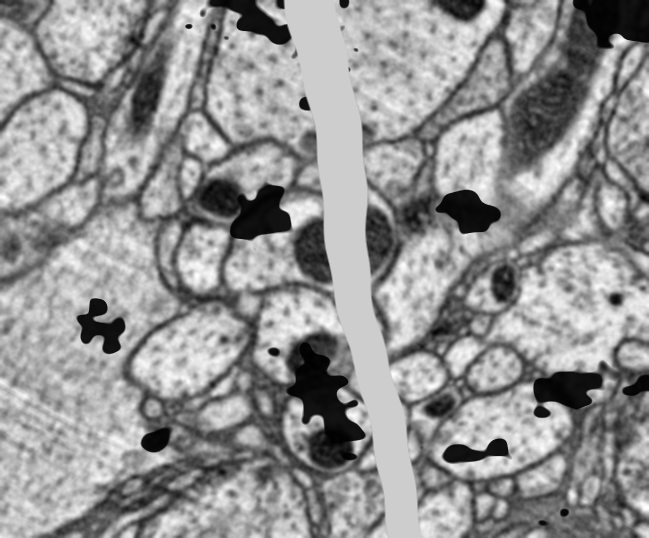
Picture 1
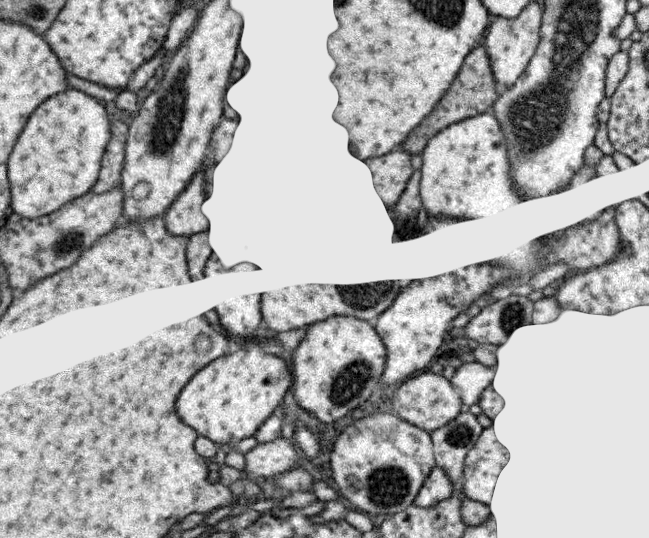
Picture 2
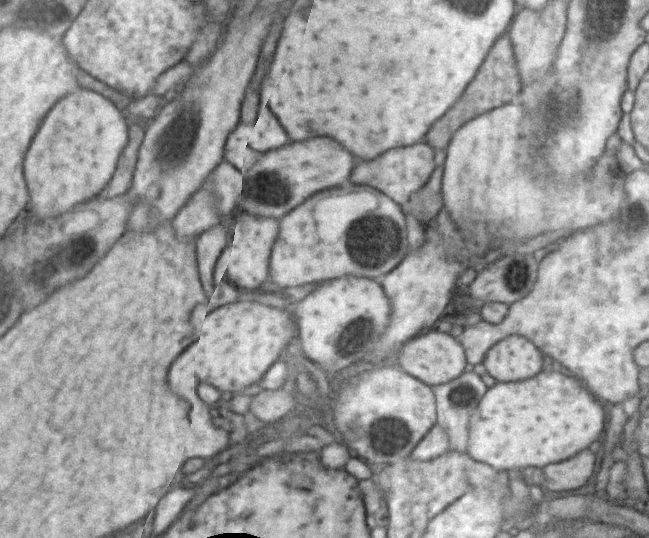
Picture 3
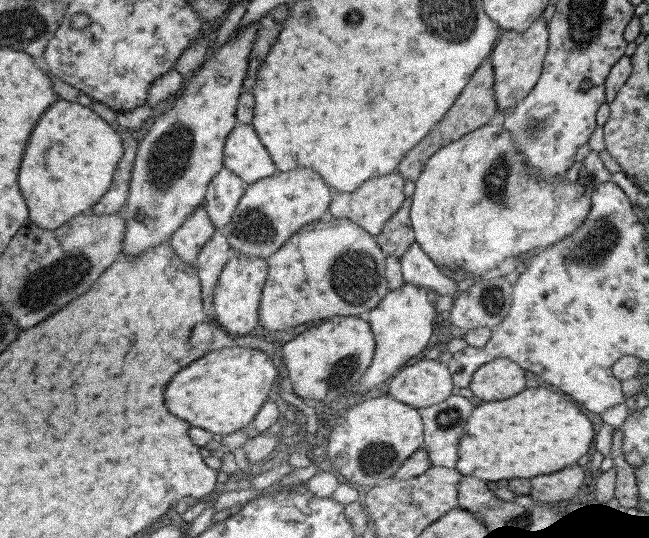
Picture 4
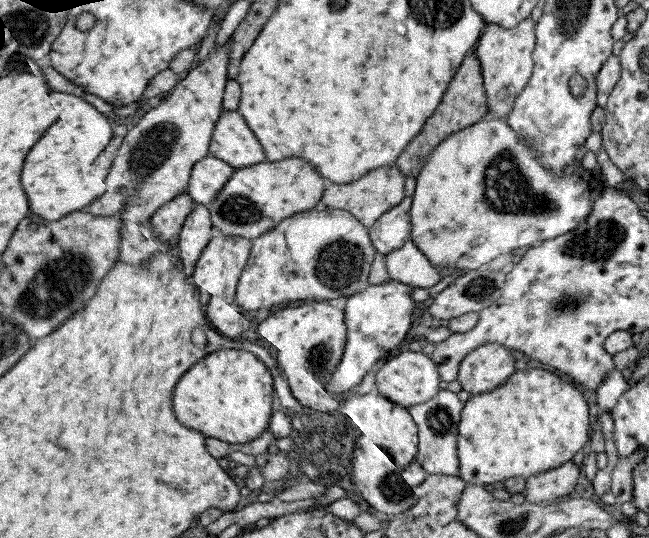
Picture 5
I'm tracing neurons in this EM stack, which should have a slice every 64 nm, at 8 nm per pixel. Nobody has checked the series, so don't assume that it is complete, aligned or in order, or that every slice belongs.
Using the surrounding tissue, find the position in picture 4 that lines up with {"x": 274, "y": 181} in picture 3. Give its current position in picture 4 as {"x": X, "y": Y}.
{"x": 264, "y": 215}

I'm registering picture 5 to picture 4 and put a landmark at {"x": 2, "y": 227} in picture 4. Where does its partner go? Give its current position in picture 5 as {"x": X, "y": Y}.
{"x": 2, "y": 221}

